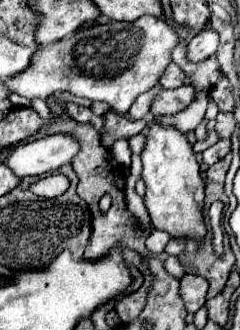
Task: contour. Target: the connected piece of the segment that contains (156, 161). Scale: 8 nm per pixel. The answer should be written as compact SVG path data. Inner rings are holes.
M159 121L149 123L145 131L147 131L145 147L141 151L141 163L143 163L141 177L147 187L143 199L151 215L151 225L155 229L167 231L171 237L201 239L205 235L205 225L201 215L203 181L199 175L199 163L195 159L191 143L179 129L171 125L161 125Z

